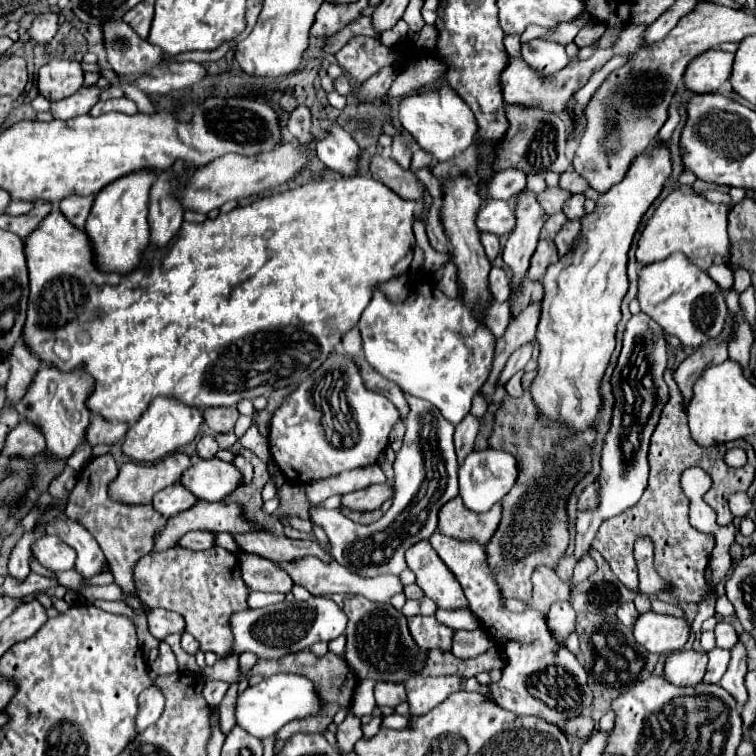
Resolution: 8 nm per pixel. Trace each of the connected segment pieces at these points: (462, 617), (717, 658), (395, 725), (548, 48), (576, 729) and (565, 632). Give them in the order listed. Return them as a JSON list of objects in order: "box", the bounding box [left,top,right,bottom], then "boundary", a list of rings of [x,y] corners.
[{"box":[435,608,479,630],"boundary":[[[439,608],[435,612],[435,618],[439,622],[443,622],[445,626],[453,628],[453,630],[475,630],[475,628],[479,628],[479,622],[475,620],[475,616],[465,608],[459,608],[459,610],[443,610],[443,608]]]},{"box":[703,646,731,684],"boundary":[[[717,646],[713,650],[709,650],[707,656],[709,656],[709,664],[707,664],[707,674],[705,674],[703,682],[717,684],[723,678],[731,656],[729,656],[729,652],[725,652],[723,648],[717,648]]]},{"box":[383,714,409,730],"boundary":[[[397,714],[385,716],[383,726],[393,728],[393,730],[405,730],[405,728],[409,728],[409,716],[397,716]]]},{"box":[521,38,569,76],"boundary":[[[539,38],[531,42],[521,42],[521,56],[541,76],[549,76],[561,70],[569,62],[565,54],[565,46],[549,40],[539,40]]]},{"box":[563,716,593,738],"boundary":[[[577,716],[573,720],[567,720],[563,726],[563,734],[571,734],[571,736],[579,736],[579,738],[589,738],[593,732],[593,720],[587,716]]]},{"box":[547,602,575,644],"boundary":[[[557,602],[547,614],[547,626],[559,644],[565,644],[571,632],[575,632],[575,610],[569,602]]]}]

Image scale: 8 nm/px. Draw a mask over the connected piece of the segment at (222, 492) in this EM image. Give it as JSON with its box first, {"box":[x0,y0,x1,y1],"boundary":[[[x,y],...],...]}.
{"box":[181,458,243,502],"boundary":[[[219,458],[199,460],[181,478],[181,484],[191,490],[199,500],[217,502],[229,496],[235,488],[243,484],[241,472],[235,464],[223,462]]]}

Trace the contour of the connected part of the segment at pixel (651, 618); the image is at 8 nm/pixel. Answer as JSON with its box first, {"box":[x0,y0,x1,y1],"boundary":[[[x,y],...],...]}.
{"box":[633,612,689,654],"boundary":[[[645,612],[639,616],[633,634],[637,644],[653,654],[671,654],[689,640],[689,622],[685,618]]]}

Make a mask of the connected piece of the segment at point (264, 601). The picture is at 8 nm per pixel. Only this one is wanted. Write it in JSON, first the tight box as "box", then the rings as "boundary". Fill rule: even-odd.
{"box":[251,592,283,608],"boundary":[[[253,592],[251,594],[251,608],[263,608],[275,602],[283,602],[283,594],[263,594],[263,592]]]}

